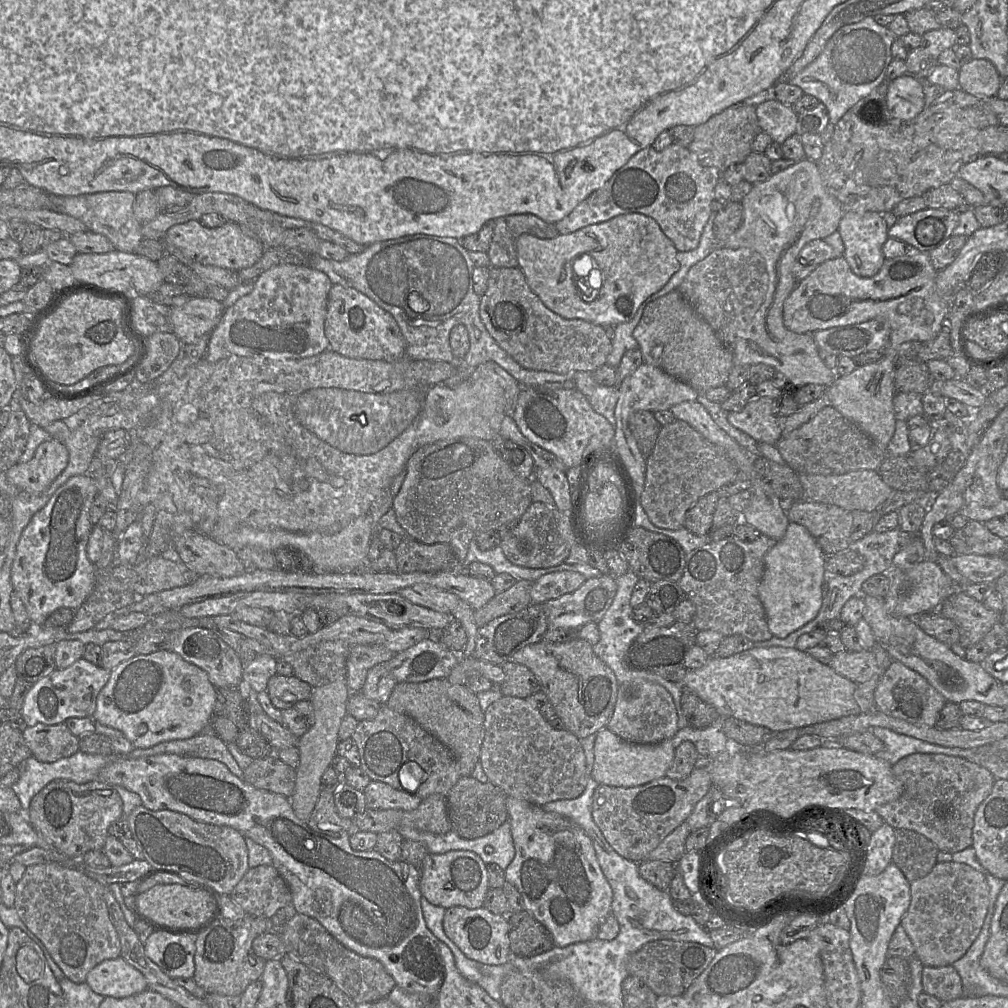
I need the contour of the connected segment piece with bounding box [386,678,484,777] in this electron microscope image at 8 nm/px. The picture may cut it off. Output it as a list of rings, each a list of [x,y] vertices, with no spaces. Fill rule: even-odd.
[[[446,678],[417,683],[402,682],[395,685],[386,705],[413,718],[452,752],[460,776],[471,776],[479,762],[484,738],[484,712],[475,693],[464,685],[450,683]]]

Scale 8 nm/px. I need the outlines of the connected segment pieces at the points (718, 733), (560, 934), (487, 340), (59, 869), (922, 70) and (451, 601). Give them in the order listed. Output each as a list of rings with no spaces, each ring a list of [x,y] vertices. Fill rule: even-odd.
[[[721,717],[704,729],[682,728],[671,738],[675,749],[684,741],[694,744],[701,759],[717,759],[732,750],[732,744],[723,732]]]
[[[507,796],[506,807],[515,855],[504,873],[506,881],[521,894],[524,910],[550,932],[554,946],[565,947],[596,939],[600,925],[612,913],[613,892],[598,864],[590,838],[569,819],[544,811],[541,806]]]
[[[414,234],[371,244],[363,252],[350,254],[342,261],[324,259],[318,255],[309,256],[308,266],[326,274],[333,285],[339,284],[358,290],[394,317],[406,342],[407,358],[410,360],[445,361],[457,365],[458,372],[442,384],[449,387],[457,386],[468,380],[478,365],[488,361],[493,361],[505,369],[521,386],[542,386],[547,382],[563,383],[571,380],[574,382],[575,388],[588,399],[592,408],[604,416],[615,429],[615,407],[620,395],[617,386],[597,384],[593,379],[592,372],[588,371],[558,374],[523,368],[491,337],[479,315],[481,296],[477,295],[473,289],[472,273],[475,266],[469,256],[469,251],[462,247],[460,240],[451,237]],[[457,324],[463,324],[466,327],[470,343],[469,350],[462,360],[454,358],[449,342],[450,331]]]
[[[53,862],[28,866],[16,883],[13,907],[28,929],[43,943],[65,977],[74,983],[84,983],[92,968],[121,955],[119,937],[103,897],[104,886],[109,885]]]
[[[940,27],[926,32],[922,36],[920,46],[908,52],[905,59],[908,72],[927,78],[939,65],[940,54],[956,45],[956,33],[953,29]]]
[[[424,584],[400,589],[398,594],[415,605],[447,614],[451,614],[460,601],[453,593]]]

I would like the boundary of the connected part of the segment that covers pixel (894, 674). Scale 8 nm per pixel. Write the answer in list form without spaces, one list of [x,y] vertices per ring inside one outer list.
[[[893,660],[874,691],[875,709],[917,726],[934,727],[939,711],[947,701],[919,673]]]

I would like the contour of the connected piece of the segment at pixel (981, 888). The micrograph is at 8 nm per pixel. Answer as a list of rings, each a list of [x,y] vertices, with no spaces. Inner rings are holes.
[[[936,863],[925,877],[910,882],[911,900],[901,925],[923,966],[942,967],[960,959],[978,937],[989,905],[985,876],[967,864]]]

